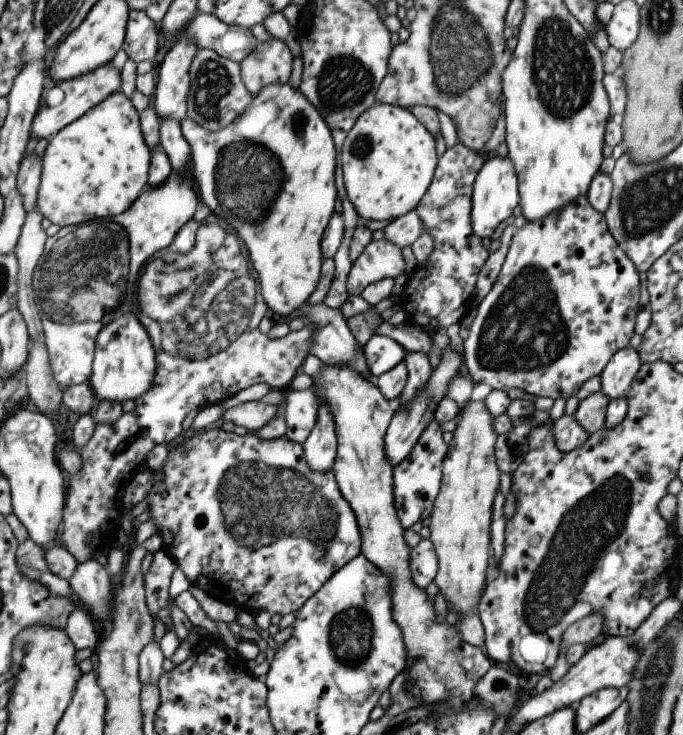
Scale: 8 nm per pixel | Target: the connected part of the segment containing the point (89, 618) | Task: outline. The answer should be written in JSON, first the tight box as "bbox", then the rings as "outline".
{"bbox":[64,603,99,650],"outline":[[[74,603],[64,629],[77,650],[82,648],[95,649],[99,643],[95,626],[96,622],[90,612]]]}

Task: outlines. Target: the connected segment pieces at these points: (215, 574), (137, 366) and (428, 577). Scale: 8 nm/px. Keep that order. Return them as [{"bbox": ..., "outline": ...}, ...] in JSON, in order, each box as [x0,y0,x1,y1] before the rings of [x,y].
[{"bbox":[145,424,361,617],"outline":[[[219,424],[204,428],[200,431],[191,431],[190,438],[179,439],[169,447],[169,453],[165,464],[160,471],[153,472],[152,488],[145,500],[148,502],[149,520],[157,526],[157,532],[163,540],[163,549],[166,554],[176,560],[177,566],[184,572],[186,578],[196,588],[206,594],[217,598],[226,604],[232,604],[236,610],[247,610],[254,613],[257,610],[266,610],[271,615],[283,617],[289,612],[296,612],[302,605],[316,594],[323,584],[331,578],[335,571],[348,564],[354,557],[361,554],[361,532],[355,512],[350,508],[347,500],[344,500],[337,485],[332,470],[328,472],[313,471],[303,455],[303,446],[300,443],[288,440],[285,436],[265,441],[256,433],[246,433],[243,436],[236,435],[234,431],[225,432]]]},{"bbox":[88,311,156,404],"outline":[[[132,311],[107,325],[104,325],[104,328],[97,336],[95,355],[88,382],[97,402],[110,401],[122,404],[122,402],[126,400],[136,400],[153,386],[155,372],[156,359],[154,345],[152,344],[144,325]]]},{"bbox":[409,539,439,589],"outline":[[[422,539],[416,547],[411,548],[409,564],[413,581],[426,589],[435,580],[439,567],[435,546],[430,539]]]}]

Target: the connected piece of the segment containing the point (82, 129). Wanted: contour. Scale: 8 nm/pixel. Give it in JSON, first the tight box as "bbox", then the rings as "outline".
{"bbox":[36,91,151,227],"outline":[[[118,91],[57,132],[42,162],[36,206],[44,218],[65,227],[112,218],[128,210],[149,184],[151,150],[140,131],[139,113]]]}

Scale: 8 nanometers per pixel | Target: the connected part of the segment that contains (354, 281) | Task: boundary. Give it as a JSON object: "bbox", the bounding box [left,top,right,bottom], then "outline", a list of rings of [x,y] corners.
{"bbox":[346,238,405,296],"outline":[[[386,238],[372,241],[363,250],[363,253],[351,265],[347,277],[346,290],[349,296],[360,296],[369,285],[382,279],[396,279],[404,272],[405,262],[402,249]]]}

